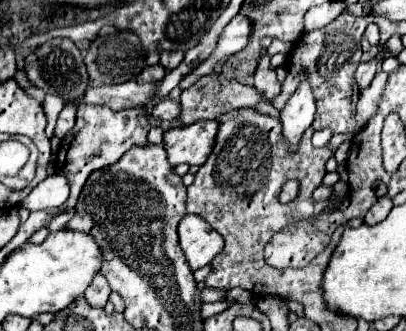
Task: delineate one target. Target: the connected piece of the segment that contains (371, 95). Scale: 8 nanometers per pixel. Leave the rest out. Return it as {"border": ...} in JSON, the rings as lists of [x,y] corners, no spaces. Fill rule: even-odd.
{"border":[[[380,70],[380,72],[376,74],[372,86],[360,92],[360,102],[358,102],[356,118],[354,118],[354,120],[356,120],[356,132],[360,132],[360,130],[366,126],[368,118],[376,112],[376,104],[378,104],[380,96],[382,96],[382,90],[384,90],[384,86],[386,86],[386,80],[388,80],[388,74]]]}

